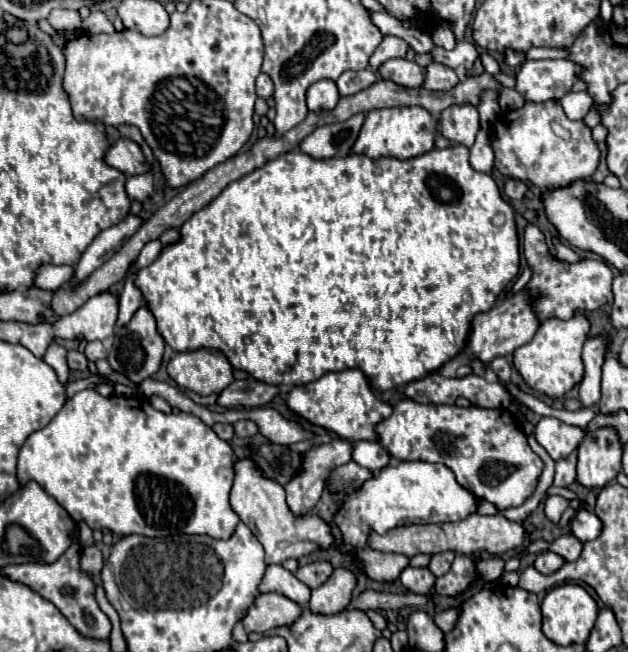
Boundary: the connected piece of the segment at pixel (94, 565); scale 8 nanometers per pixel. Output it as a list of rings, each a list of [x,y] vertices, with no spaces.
[[[89,546],[89,548],[83,548],[81,552],[81,568],[89,574],[95,574],[103,568],[103,554],[99,548],[95,546]]]

